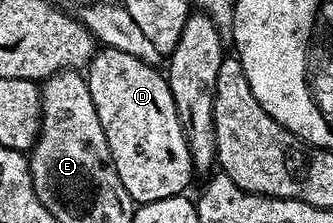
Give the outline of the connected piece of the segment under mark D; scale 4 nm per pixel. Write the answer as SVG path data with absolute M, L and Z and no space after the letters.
M102 47L95 52L84 73L92 91L92 103L96 103L96 115L100 115L100 127L104 127L104 135L108 139L108 151L112 155L116 175L120 175L124 191L128 191L138 205L156 203L156 199L181 197L187 192L190 180L196 177L188 143L176 115L176 103L172 99L169 80L158 72L155 66L136 59L136 55Z

